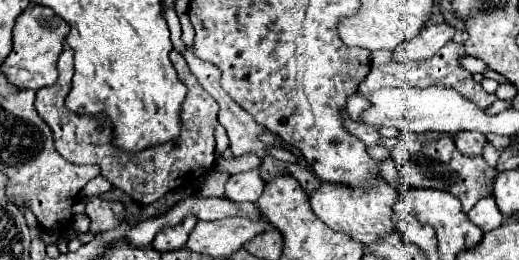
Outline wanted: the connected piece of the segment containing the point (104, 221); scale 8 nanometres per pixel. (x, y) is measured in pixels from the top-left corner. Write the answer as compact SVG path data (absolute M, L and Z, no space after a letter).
M92 195L86 201L86 215L92 221L90 233L102 233L118 227L122 213L124 205L118 201L104 201L100 195Z

